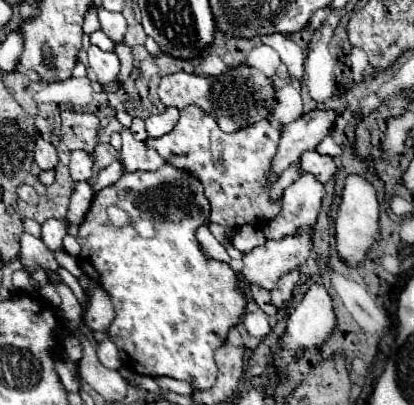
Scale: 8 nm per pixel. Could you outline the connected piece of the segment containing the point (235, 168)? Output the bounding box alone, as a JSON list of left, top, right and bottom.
[145,106,281,228]

